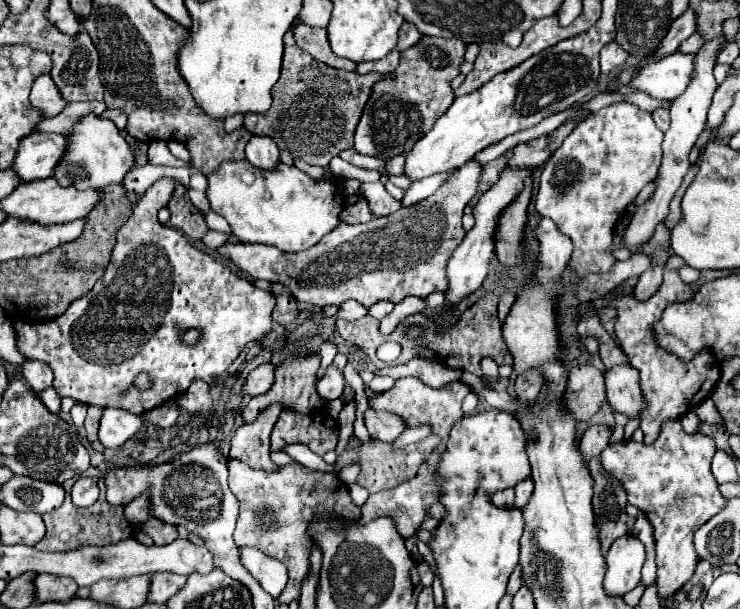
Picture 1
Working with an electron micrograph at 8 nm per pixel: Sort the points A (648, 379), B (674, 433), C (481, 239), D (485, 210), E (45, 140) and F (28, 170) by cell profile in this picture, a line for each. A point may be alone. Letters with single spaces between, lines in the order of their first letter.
A
B
C D
E F

